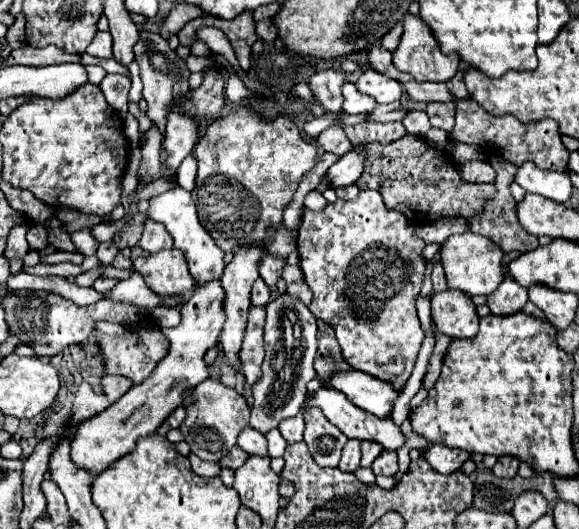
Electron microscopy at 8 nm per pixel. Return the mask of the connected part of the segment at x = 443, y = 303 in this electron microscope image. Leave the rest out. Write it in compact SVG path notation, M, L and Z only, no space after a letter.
M458 289L434 293L430 299L432 321L448 337L472 337L478 331L478 313L472 297Z

